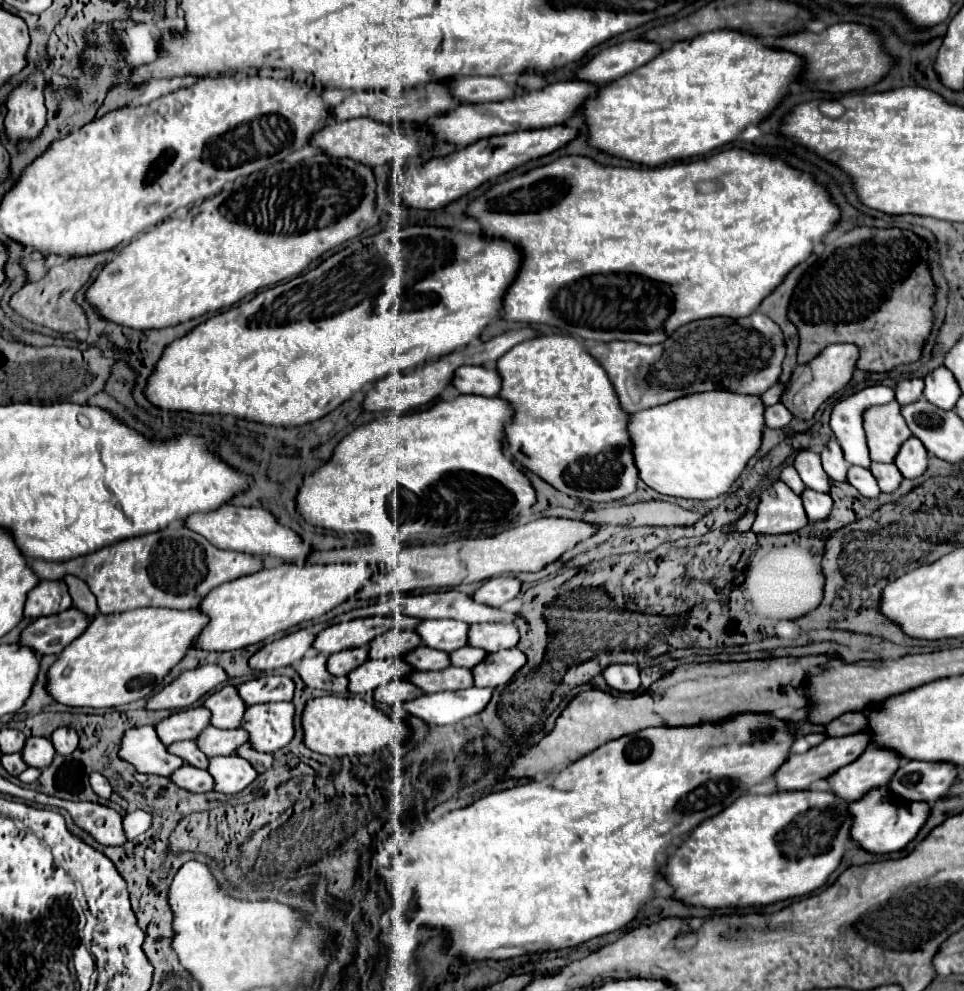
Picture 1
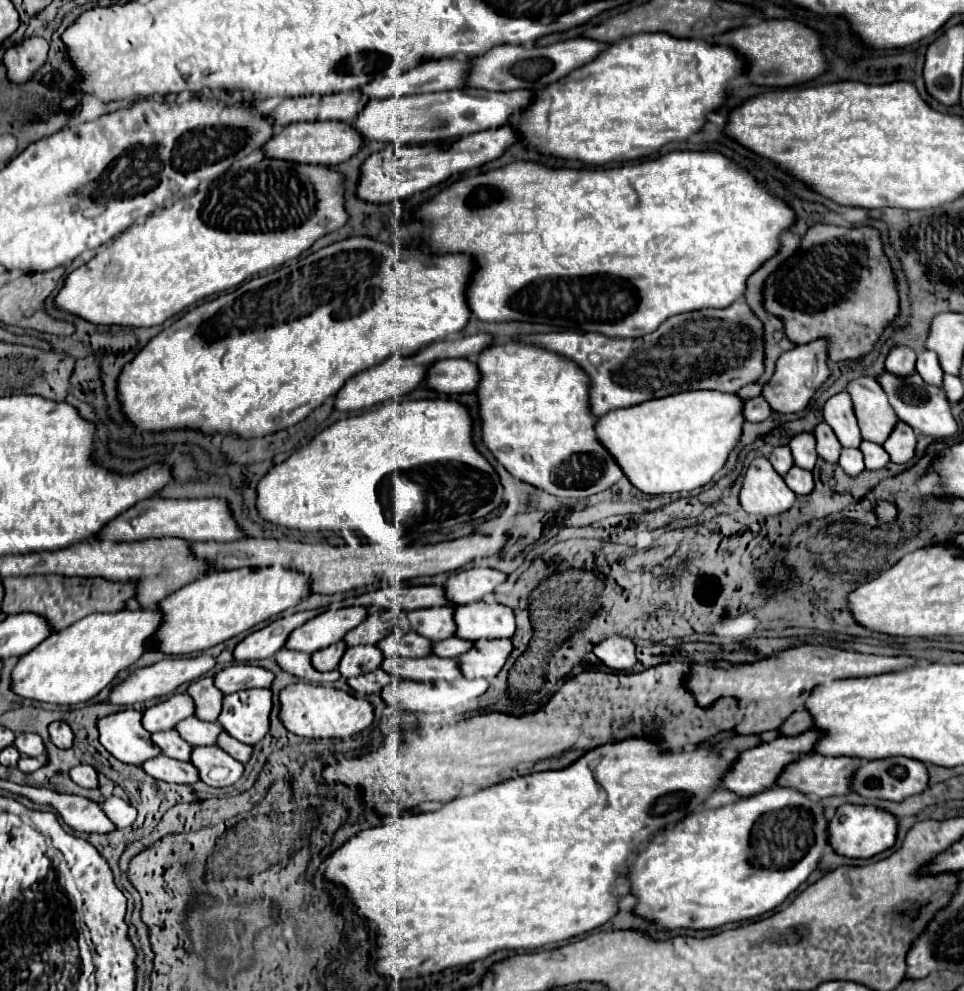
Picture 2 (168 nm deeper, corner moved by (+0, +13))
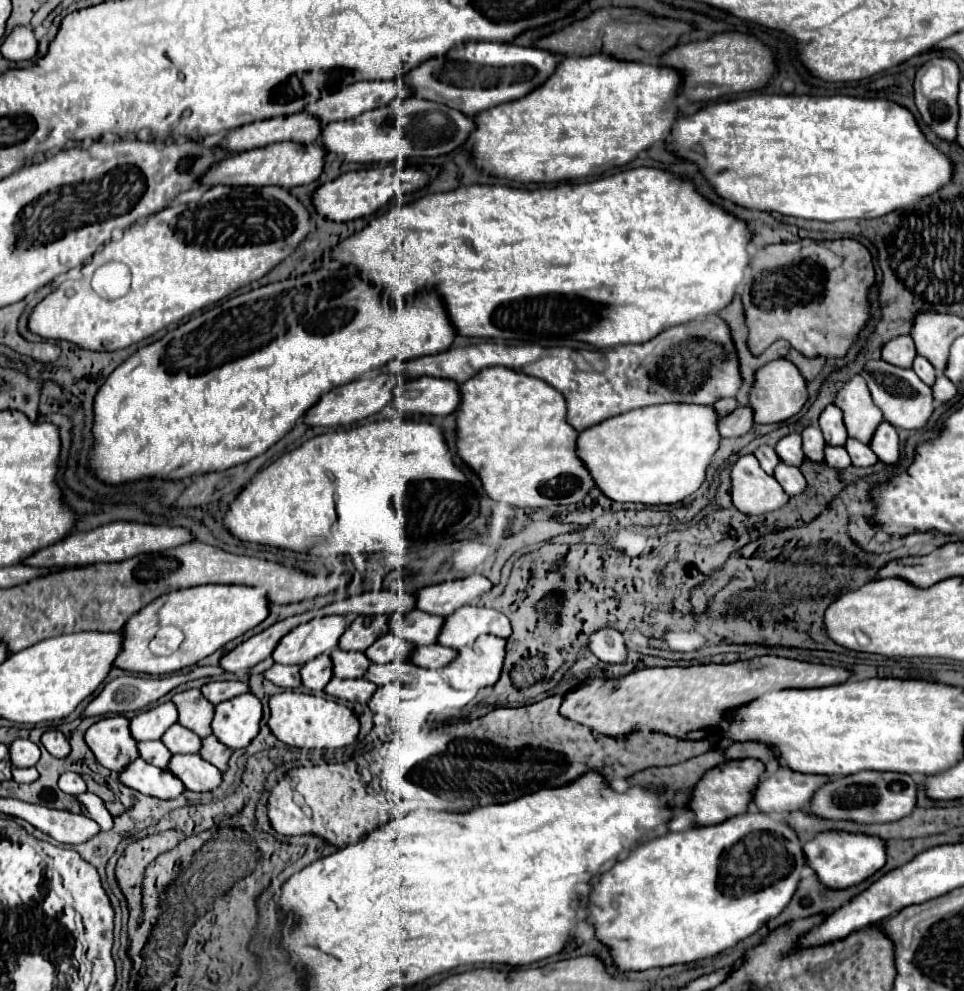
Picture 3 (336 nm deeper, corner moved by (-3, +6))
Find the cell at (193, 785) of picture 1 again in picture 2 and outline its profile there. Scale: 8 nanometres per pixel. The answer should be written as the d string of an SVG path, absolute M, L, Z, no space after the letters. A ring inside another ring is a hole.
M159 755L159 757L151 757L147 761L143 761L141 769L165 783L177 783L177 785L193 785L199 781L197 777L197 769L187 763L187 761L175 761L171 757Z

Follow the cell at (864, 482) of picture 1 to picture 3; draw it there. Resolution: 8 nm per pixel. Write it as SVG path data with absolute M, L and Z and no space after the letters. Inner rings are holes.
M828 446L826 448L826 464L832 466L832 468L836 468L836 470L846 470L848 466L852 466L850 456L848 456L846 448L842 448L842 446L838 446L838 448Z

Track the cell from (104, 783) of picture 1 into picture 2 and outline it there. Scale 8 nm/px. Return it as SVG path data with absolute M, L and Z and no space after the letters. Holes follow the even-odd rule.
M77 765L69 771L71 781L81 787L97 787L97 771L91 765Z

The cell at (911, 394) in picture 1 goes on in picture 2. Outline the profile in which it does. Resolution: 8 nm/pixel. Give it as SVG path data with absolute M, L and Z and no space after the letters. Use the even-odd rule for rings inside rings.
M905 345L891 347L885 359L885 369L895 375L911 375L915 371L915 351Z

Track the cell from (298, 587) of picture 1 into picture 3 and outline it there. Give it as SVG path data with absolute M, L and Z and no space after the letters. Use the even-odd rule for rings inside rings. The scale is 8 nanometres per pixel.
M206 584L206 586L176 590L170 594L164 594L162 598L158 598L158 602L150 602L146 610L140 610L134 618L130 618L130 622L122 630L126 632L126 646L122 648L122 654L114 664L118 668L144 672L144 674L176 672L180 668L194 666L202 658L214 654L230 640L258 626L262 620L268 618L268 614L270 614L270 600L266 598L264 592L256 590L254 586ZM162 626L176 626L184 632L184 642L170 656L156 656L148 648L148 642Z

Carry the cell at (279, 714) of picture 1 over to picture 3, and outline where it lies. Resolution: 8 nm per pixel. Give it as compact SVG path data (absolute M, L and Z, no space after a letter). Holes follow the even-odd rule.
M242 694L216 706L212 734L228 748L246 748L260 732L262 702L254 694Z

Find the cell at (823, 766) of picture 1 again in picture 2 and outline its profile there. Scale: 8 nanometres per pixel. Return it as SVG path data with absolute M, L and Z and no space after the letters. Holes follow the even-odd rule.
M811 729L811 731L805 731L803 735L797 735L797 737L779 737L771 743L763 743L763 745L757 745L753 749L741 751L739 759L735 759L735 767L731 767L731 771L727 771L727 779L723 779L719 789L731 791L737 797L751 797L755 793L761 793L769 787L773 787L779 773L783 771L783 767L787 763L791 763L795 757L811 753L811 747L817 739L819 739L819 731Z

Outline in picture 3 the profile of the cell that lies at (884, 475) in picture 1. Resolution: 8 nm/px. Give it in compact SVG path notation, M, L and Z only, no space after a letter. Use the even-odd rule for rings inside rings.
M848 438L848 442L846 442L844 448L848 450L848 454L850 454L854 466L868 468L868 466L874 466L874 464L878 462L878 458L876 458L876 454L872 452L872 448L866 446L866 444L862 444L862 442L858 442L858 440Z

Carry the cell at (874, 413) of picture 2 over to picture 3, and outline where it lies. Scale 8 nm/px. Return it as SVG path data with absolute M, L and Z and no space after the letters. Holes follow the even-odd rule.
M854 376L852 380L848 380L836 394L834 404L844 412L844 424L850 438L868 444L884 416L882 410L874 404L864 378Z

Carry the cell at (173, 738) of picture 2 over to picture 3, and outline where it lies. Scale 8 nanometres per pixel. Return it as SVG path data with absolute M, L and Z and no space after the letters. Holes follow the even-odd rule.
M160 740L140 742L138 748L140 748L140 758L146 758L148 762L152 762L158 768L166 768L172 758L172 752Z

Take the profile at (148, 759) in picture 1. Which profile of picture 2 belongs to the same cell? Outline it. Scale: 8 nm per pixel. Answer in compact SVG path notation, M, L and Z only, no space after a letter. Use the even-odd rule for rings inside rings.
M135 709L119 711L99 719L97 723L99 743L121 763L141 765L143 761L157 757L161 751L153 747L151 733L141 725L141 713Z

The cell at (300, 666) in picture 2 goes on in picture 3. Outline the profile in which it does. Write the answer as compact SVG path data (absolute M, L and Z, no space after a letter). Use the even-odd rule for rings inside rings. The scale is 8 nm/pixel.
M274 662L266 672L264 676L274 682L276 686L282 686L282 688L300 688L302 686L302 680L300 680L300 668L298 666L284 666L284 664L278 664Z

